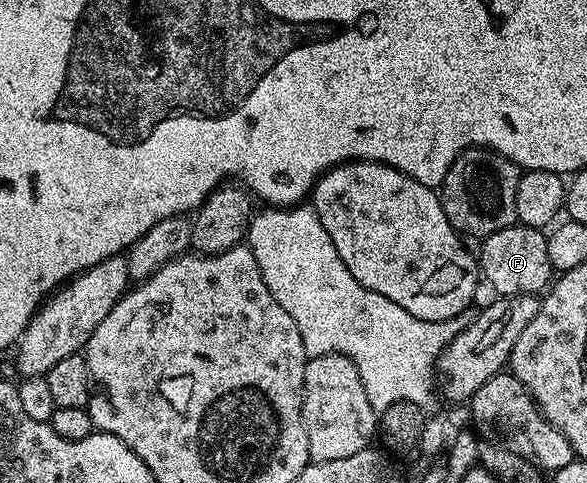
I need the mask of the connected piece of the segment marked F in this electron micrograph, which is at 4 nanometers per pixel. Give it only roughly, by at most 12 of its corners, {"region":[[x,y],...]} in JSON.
{"region":[[540,227],[480,240],[479,271],[498,296],[540,296],[555,272]]}

